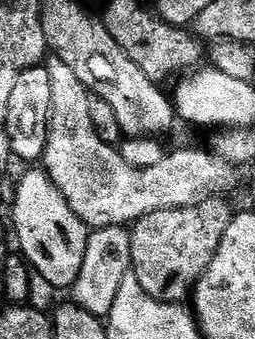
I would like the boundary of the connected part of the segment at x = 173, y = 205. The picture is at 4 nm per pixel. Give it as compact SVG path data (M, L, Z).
M51 56L44 67L48 71L54 103L41 164L60 195L68 199L68 207L72 207L91 230L113 225L130 227L144 215L152 215L152 211L192 207L202 201L221 198L226 195L222 193L230 193L237 187L239 170L205 148L167 152L160 163L147 169L125 165L121 152L102 142L96 131L90 114L92 94L76 79L72 67L56 56Z

